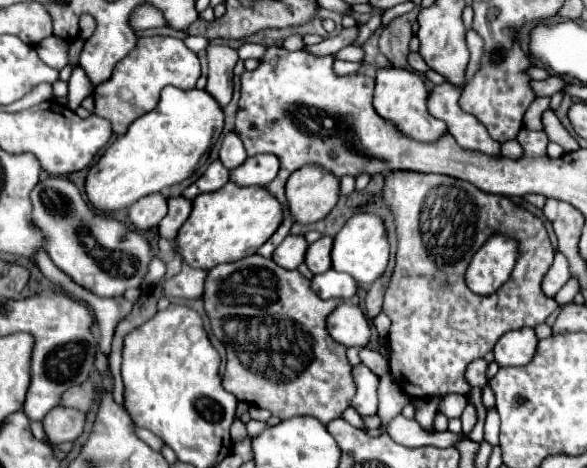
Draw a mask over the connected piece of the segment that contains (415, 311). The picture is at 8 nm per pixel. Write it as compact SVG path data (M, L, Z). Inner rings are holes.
M388 173L384 197L396 215L398 231L396 269L384 297L384 313L392 319L392 327L388 333L390 373L394 375L400 389L412 399L440 397L448 393L468 395L468 391L472 389L464 379L468 363L492 351L496 341L504 333L520 327L536 327L544 323L552 311L558 309L558 303L552 297L546 297L540 289L542 277L554 261L554 249L550 245L546 227L538 217L514 205L510 199L484 193L472 183L446 175ZM492 235L512 237L518 243L518 261L512 271L512 283L506 283L488 297L480 297L470 293L464 281L464 273L474 253Z

